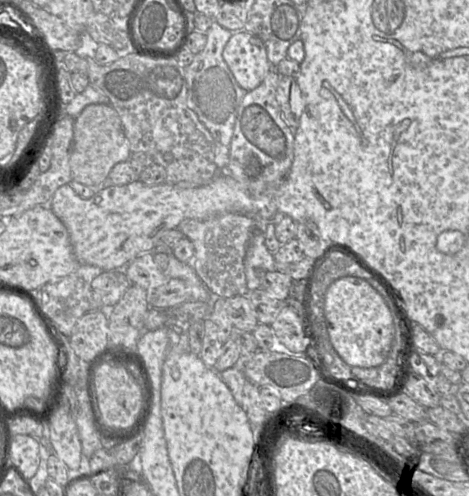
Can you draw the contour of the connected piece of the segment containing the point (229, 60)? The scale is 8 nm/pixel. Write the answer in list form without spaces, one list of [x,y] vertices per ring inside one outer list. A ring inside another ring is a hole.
[[[246,30],[231,32],[233,34],[223,50],[223,58],[238,84],[251,91],[272,70],[266,46],[260,37]]]

